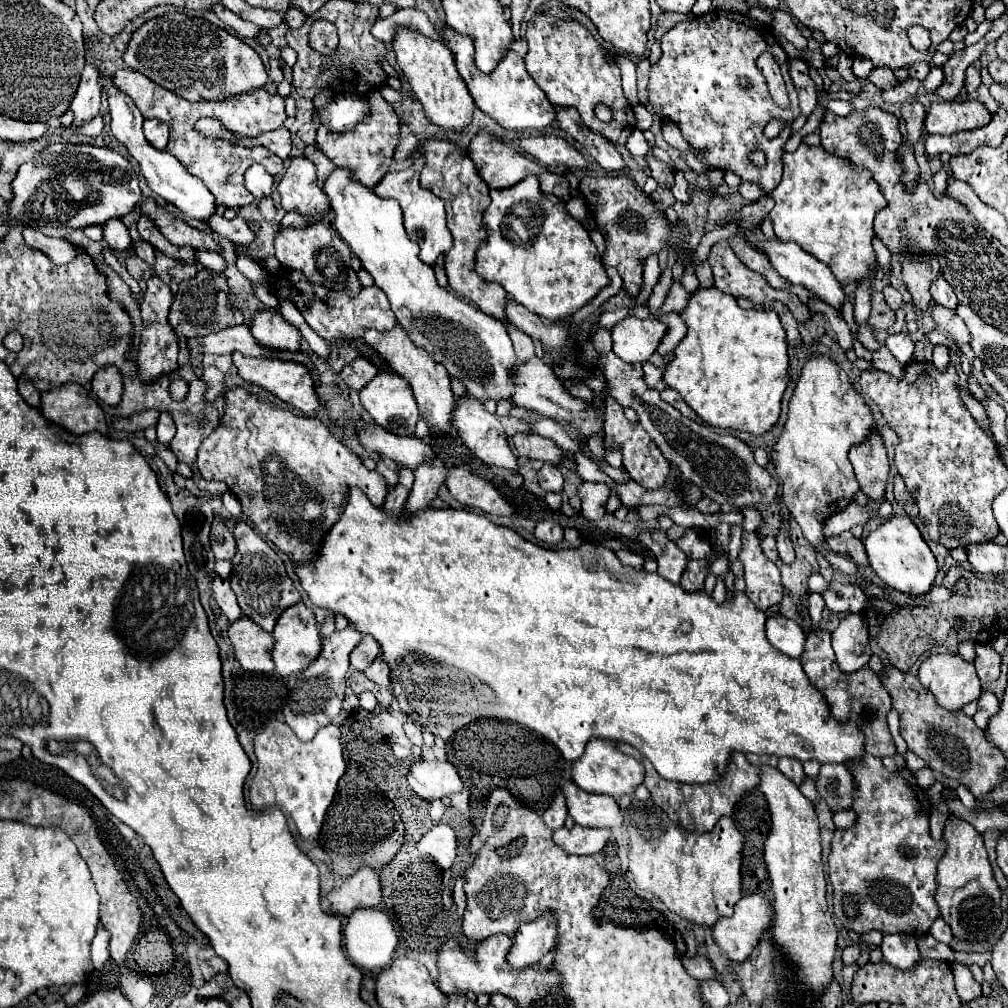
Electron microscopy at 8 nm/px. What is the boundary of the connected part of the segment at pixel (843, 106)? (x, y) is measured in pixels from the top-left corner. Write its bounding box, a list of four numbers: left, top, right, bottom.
[818,90,850,116]

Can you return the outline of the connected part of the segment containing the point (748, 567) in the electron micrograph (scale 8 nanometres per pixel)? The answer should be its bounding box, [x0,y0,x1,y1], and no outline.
[738,532,784,610]

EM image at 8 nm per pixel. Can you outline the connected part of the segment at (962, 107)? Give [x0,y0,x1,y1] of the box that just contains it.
[926,100,990,136]

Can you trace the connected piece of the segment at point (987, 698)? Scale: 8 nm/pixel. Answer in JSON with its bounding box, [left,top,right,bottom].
[974,692,1000,730]

